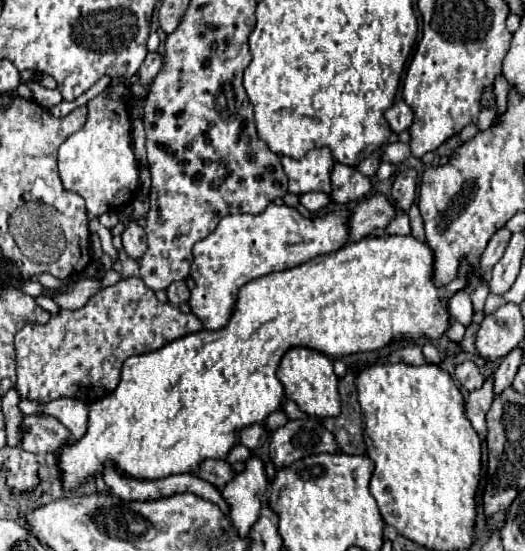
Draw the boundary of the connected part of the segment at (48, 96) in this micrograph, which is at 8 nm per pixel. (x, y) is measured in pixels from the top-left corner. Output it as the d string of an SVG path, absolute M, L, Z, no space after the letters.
M30 81L26 85L32 91L35 101L45 108L49 109L63 101L63 97L57 88L47 89L37 81Z

